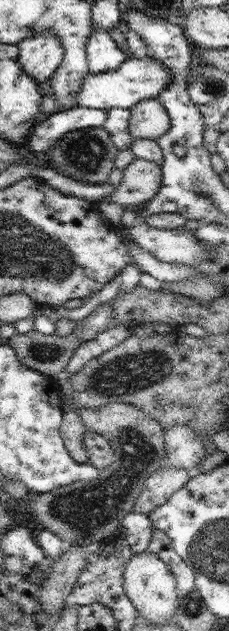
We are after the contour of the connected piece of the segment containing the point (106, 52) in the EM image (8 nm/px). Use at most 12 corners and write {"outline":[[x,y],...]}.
{"outline":[[92,30],[89,72],[116,70],[126,61],[109,30]]}

